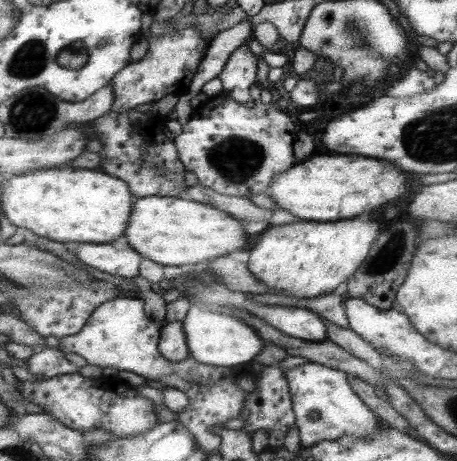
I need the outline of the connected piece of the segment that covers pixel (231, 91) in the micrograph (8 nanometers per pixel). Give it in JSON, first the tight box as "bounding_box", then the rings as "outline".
{"bounding_box":[217,26,256,109],"outline":[[[250,26],[248,37],[244,43],[234,48],[217,75],[218,80],[222,82],[221,95],[235,99],[240,105],[247,106],[248,109],[253,106],[249,87],[254,84],[256,78],[256,58],[248,50],[247,44],[252,41],[253,33],[254,28]]]}

